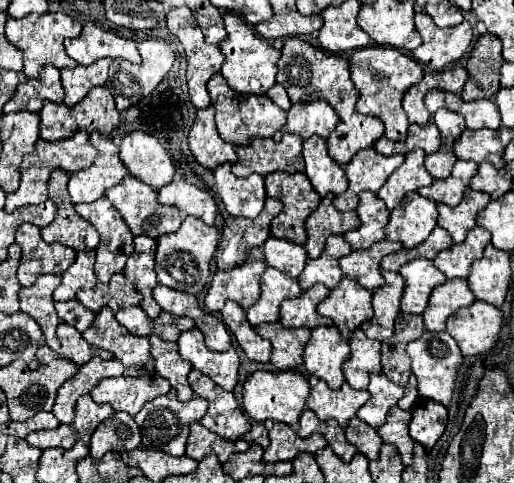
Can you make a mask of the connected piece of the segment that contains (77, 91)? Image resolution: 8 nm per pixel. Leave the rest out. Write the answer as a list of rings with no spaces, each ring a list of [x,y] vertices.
[[[98,59],[92,65],[78,65],[74,69],[62,69],[62,85],[66,91],[64,105],[72,107],[82,101],[90,89],[100,87],[108,81],[108,65],[112,59]]]

